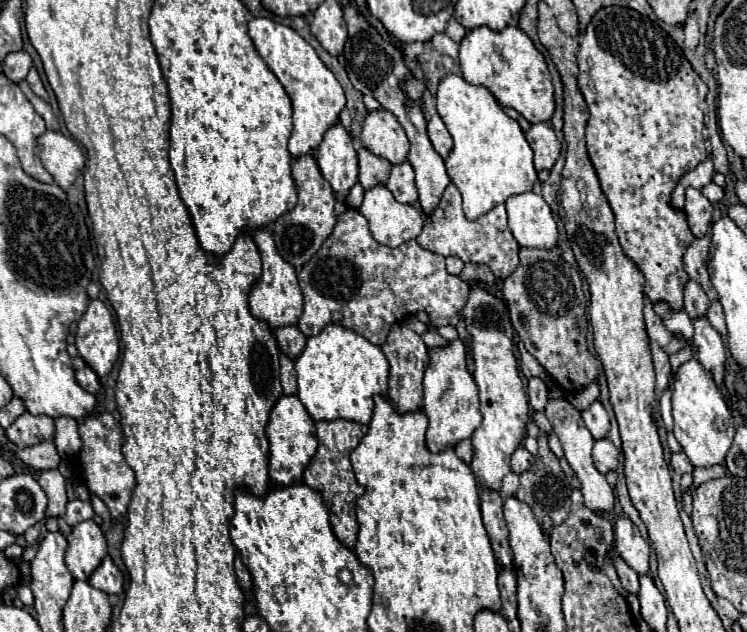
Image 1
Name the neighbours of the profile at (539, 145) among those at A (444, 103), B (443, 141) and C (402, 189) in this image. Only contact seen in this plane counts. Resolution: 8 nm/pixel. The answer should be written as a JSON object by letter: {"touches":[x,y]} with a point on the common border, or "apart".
{"A":{"touches":[532,151]},"B":"apart","C":"apart"}

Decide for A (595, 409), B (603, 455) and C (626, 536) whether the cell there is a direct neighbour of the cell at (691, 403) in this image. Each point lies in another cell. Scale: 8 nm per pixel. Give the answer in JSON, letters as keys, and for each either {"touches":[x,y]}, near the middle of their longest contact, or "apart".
{"A":"apart","B":"apart","C":"apart"}

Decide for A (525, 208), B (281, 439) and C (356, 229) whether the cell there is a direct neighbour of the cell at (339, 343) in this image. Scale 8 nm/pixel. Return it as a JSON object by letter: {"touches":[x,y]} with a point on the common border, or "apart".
{"A":"apart","B":{"touches":[305,408]},"C":{"touches":[346,329]}}

